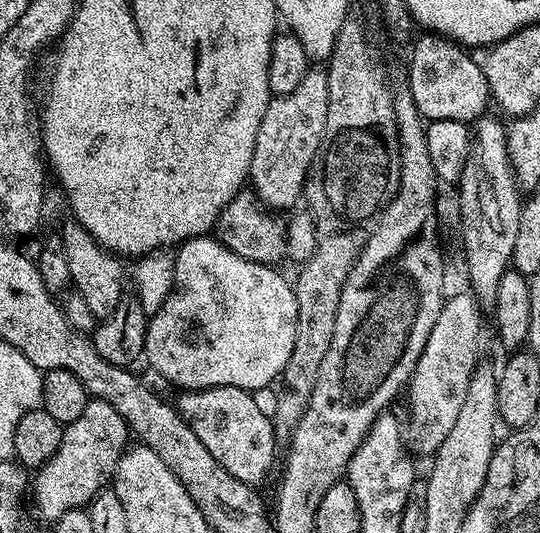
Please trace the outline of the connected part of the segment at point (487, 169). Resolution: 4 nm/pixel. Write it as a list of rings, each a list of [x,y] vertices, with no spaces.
[[[485,115],[471,128],[470,151],[458,182],[460,195],[460,231],[466,251],[466,271],[469,290],[481,303],[491,303],[497,297],[498,284],[511,264],[515,236],[523,205],[512,162],[508,157],[508,136],[504,123]]]

